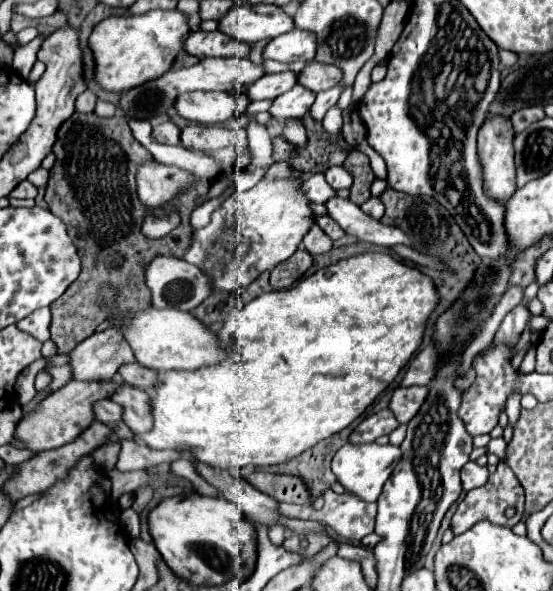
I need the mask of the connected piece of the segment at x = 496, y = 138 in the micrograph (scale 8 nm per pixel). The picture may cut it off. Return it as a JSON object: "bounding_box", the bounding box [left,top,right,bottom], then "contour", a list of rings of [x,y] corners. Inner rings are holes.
{"bounding_box":[478,121,516,201],"contour":[[[484,121],[478,133],[478,157],[482,189],[494,201],[508,201],[516,191],[516,165],[512,161],[512,125],[508,121]]]}

